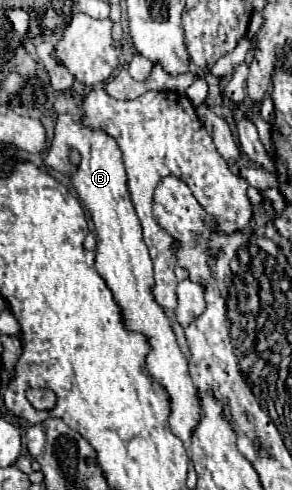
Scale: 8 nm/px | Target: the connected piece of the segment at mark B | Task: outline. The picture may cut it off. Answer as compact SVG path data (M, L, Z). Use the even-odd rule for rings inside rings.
M71 91L59 93L55 97L53 109L57 113L55 137L49 151L45 153L45 161L49 167L61 171L71 179L77 195L91 213L91 219L95 223L95 235L99 239L95 251L95 269L111 289L115 303L123 313L123 325L129 331L137 331L147 337L151 351L145 357L145 365L149 375L159 381L159 385L163 385L169 395L169 427L183 443L189 443L195 425L199 425L201 419L201 403L197 397L197 387L193 385L187 371L187 359L175 341L171 317L153 297L153 263L143 243L139 219L135 215L135 207L131 205L131 195L127 193L127 175L123 169L119 145L107 133L83 125L83 109L79 105L79 97L75 97ZM71 149L79 151L79 165L73 165L69 161Z

